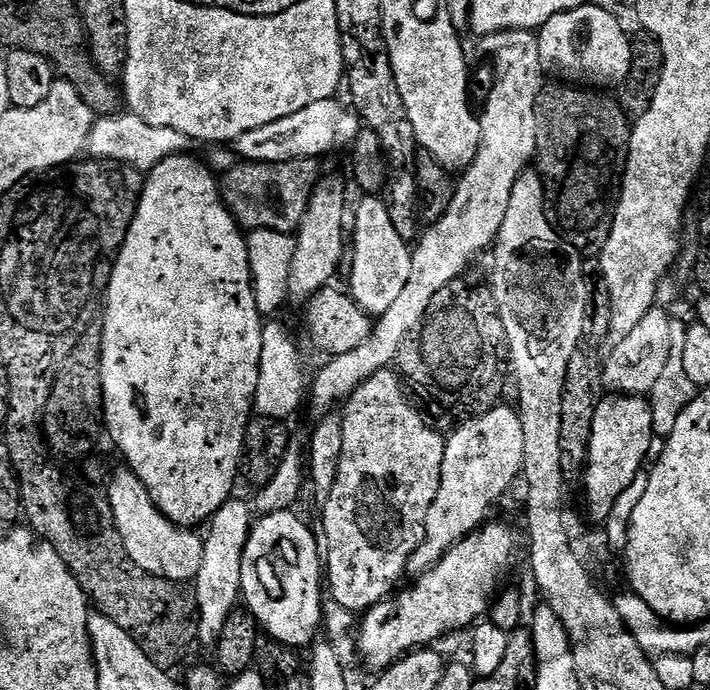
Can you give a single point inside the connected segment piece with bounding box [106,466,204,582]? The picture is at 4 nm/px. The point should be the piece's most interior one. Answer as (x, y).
(164, 549)

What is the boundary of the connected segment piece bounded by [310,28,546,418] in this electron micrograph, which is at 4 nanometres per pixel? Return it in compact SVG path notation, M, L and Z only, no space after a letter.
M511 28L508 32L495 32L483 37L482 44L490 55L496 56L496 81L488 92L488 101L484 104L484 113L479 113L480 121L480 149L474 162L463 169L461 178L456 184L456 193L450 202L450 210L442 214L436 224L429 224L423 229L418 243L412 252L412 269L410 282L406 282L402 295L399 296L394 306L386 310L384 315L375 321L374 331L358 350L350 350L350 354L333 356L327 361L328 365L316 376L316 382L310 388L310 404L316 418L323 418L333 411L332 407L343 405L349 397L360 389L365 382L379 372L391 369L397 363L400 352L408 343L410 337L423 323L428 313L428 307L434 300L434 294L446 286L457 283L460 276L472 264L475 256L480 256L484 251L495 245L496 235L500 233L502 222L506 218L506 206L510 206L510 190L514 190L514 182L533 163L536 155L536 99L541 88L546 84L546 73L540 55L538 54L538 35L535 31L526 28Z

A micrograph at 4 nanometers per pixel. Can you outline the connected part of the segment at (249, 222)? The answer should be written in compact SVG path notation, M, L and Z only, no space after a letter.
M291 160L277 164L240 162L237 165L222 176L222 195L241 229L269 228L275 232L295 233L321 175L319 163L316 160Z

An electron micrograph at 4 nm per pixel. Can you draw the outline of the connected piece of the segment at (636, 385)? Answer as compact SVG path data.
M652 307L646 318L634 326L633 332L626 334L626 338L622 338L622 342L611 349L612 354L604 366L604 372L602 368L602 384L608 387L609 393L634 396L651 393L654 382L658 382L662 370L666 370L666 362L674 343L672 324L664 312L667 311L663 307Z

